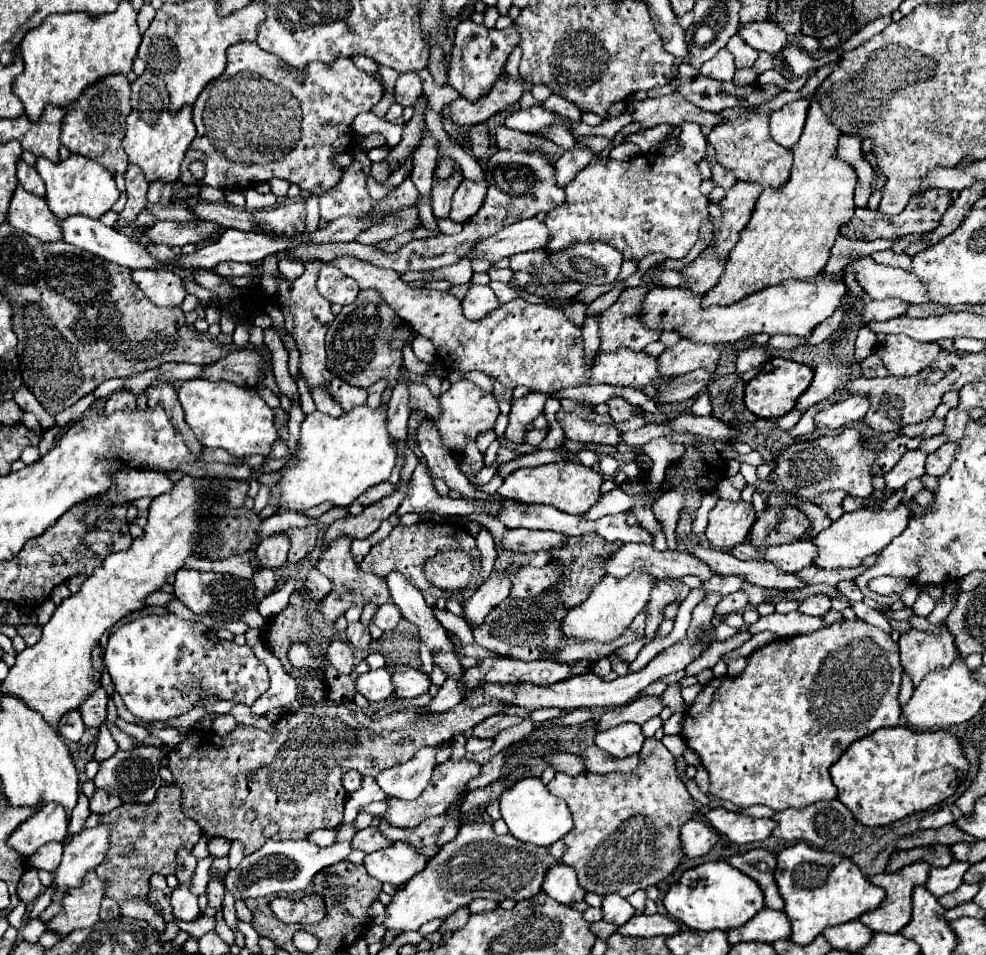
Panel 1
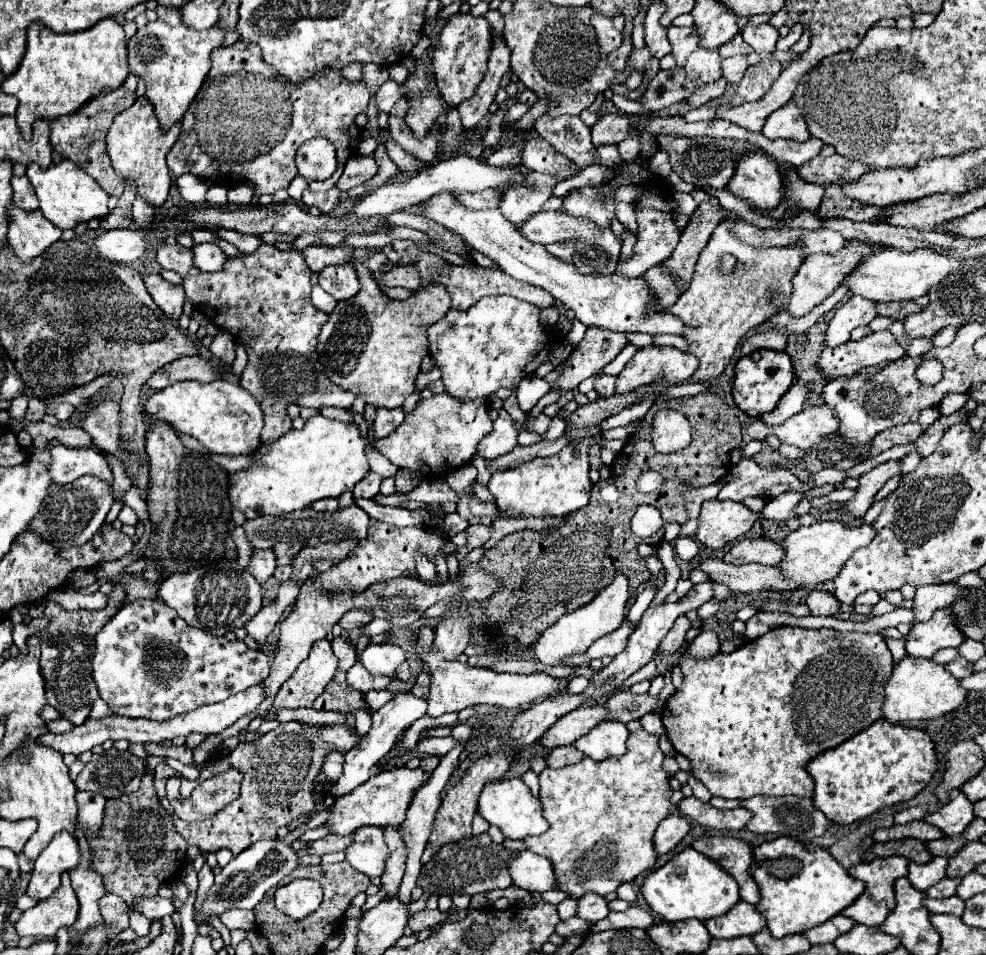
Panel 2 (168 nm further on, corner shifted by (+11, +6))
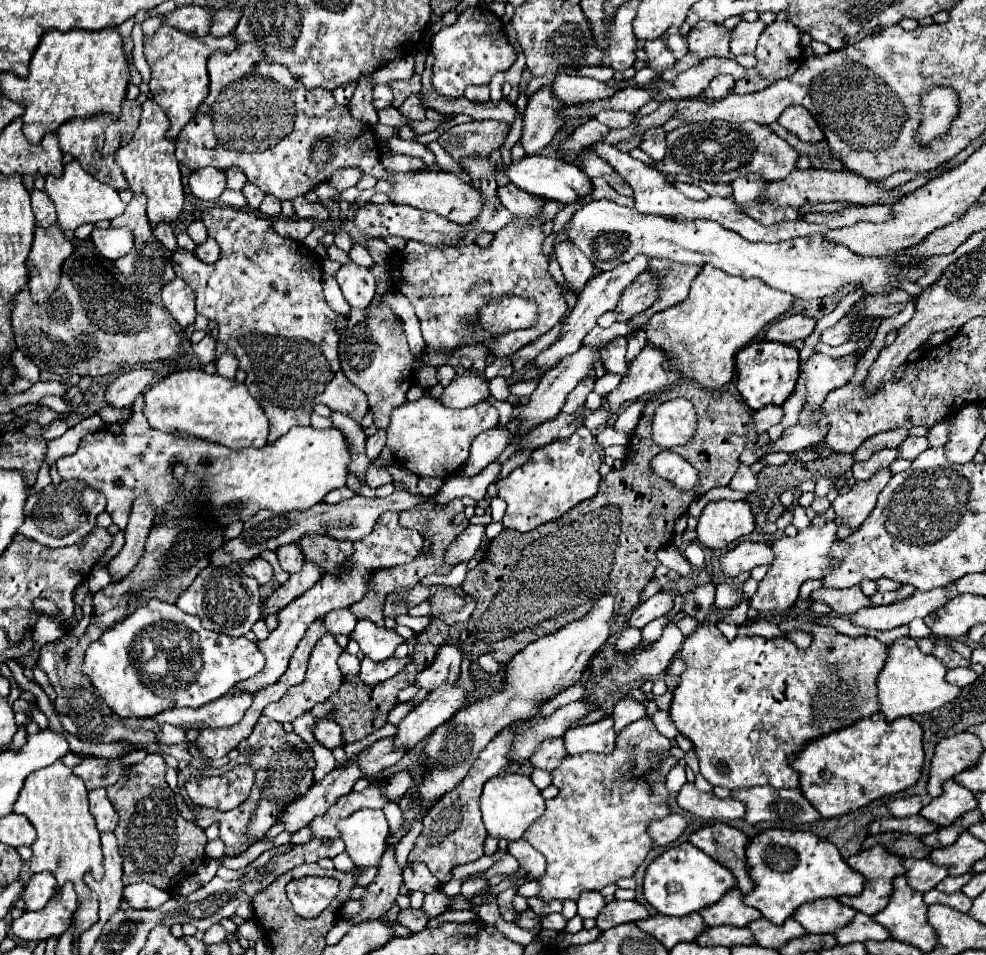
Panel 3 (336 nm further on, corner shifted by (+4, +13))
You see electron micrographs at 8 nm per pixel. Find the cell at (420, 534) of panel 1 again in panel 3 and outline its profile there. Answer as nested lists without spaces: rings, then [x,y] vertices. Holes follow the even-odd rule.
[[[383,512],[383,516],[379,516],[373,532],[359,542],[353,542],[353,554],[349,556],[349,560],[343,562],[343,570],[339,570],[335,574],[325,574],[313,588],[303,592],[303,596],[299,596],[299,600],[293,600],[291,604],[287,604],[287,608],[281,608],[281,612],[277,614],[279,626],[269,634],[269,638],[257,642],[259,650],[267,658],[263,672],[259,676],[253,676],[251,680],[243,680],[241,684],[237,684],[237,688],[247,690],[247,692],[257,692],[259,688],[277,682],[281,678],[281,674],[287,670],[287,664],[289,664],[289,658],[291,658],[295,646],[299,644],[301,636],[305,634],[305,630],[309,628],[309,624],[313,620],[323,618],[331,610],[347,608],[347,606],[359,602],[365,596],[367,584],[375,572],[379,572],[383,568],[397,566],[397,564],[411,562],[417,554],[421,554],[421,546],[423,546],[423,536],[415,530],[403,528],[399,524],[399,514]]]

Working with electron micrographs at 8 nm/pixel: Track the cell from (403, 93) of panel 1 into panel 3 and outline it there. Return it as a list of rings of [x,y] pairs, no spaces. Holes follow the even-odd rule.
[[[377,84],[373,90],[373,106],[377,110],[381,110],[381,108],[391,106],[391,102],[393,102],[393,92],[391,92],[389,84]]]

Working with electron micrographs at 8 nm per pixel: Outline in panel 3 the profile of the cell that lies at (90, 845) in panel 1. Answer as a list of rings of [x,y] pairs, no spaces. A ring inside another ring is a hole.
[[[41,872],[41,874],[33,874],[31,880],[27,882],[25,890],[23,890],[23,900],[27,904],[25,910],[41,910],[45,908],[45,904],[53,898],[57,890],[55,884],[55,876],[51,872]]]

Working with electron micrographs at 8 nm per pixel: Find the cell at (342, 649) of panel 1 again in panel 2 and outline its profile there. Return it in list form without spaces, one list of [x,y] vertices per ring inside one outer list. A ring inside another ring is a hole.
[[[316,641],[310,655],[300,663],[296,673],[280,687],[272,709],[264,713],[266,721],[278,717],[280,709],[312,707],[314,699],[324,691],[328,681],[336,673],[336,655],[332,653],[330,641]]]

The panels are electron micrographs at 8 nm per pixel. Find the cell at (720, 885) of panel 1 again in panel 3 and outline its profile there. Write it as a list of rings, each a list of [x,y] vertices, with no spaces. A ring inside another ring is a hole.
[[[683,842],[675,848],[665,850],[645,872],[643,894],[647,902],[659,912],[667,916],[687,916],[691,912],[699,912],[701,908],[713,906],[721,900],[727,890],[735,888],[735,876],[703,850],[695,848],[689,842]]]

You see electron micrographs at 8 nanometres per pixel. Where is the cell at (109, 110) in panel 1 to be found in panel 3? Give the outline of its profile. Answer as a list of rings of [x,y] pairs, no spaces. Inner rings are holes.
[[[125,98],[121,104],[119,118],[115,118],[111,114],[97,114],[97,116],[89,116],[89,118],[73,118],[73,120],[61,124],[57,130],[59,146],[63,152],[69,152],[75,160],[79,160],[79,164],[83,168],[87,168],[87,172],[91,172],[97,180],[113,186],[119,192],[127,190],[129,184],[127,184],[121,168],[115,162],[115,152],[121,148],[125,134],[135,132],[135,128],[139,126],[139,116],[141,116],[141,106],[137,104],[137,100]]]

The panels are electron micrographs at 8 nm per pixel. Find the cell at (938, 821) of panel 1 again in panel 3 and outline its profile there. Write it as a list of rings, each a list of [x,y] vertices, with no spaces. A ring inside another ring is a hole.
[[[911,796],[911,798],[897,798],[893,802],[889,802],[889,812],[897,818],[905,818],[905,816],[913,816],[919,814],[923,808],[923,800],[921,796]]]

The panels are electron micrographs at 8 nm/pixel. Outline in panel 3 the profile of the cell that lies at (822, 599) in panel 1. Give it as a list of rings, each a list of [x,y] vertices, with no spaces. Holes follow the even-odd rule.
[[[859,586],[847,588],[847,590],[819,588],[819,590],[815,590],[815,592],[811,594],[811,598],[825,602],[833,612],[837,612],[837,614],[841,614],[841,616],[849,616],[849,614],[857,612],[859,608],[871,606],[871,598],[865,596]]]

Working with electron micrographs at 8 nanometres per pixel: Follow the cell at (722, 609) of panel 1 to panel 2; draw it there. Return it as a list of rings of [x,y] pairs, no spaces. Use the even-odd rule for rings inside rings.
[[[710,599],[710,601],[704,603],[702,607],[698,607],[698,617],[700,617],[702,621],[708,619],[708,617],[712,617],[712,615],[718,611],[718,605],[720,605],[718,599]]]

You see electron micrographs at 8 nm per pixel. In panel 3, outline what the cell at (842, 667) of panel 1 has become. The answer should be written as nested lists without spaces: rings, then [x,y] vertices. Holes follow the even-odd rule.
[[[783,618],[779,630],[783,634],[791,630],[809,632],[813,642],[807,650],[799,650],[785,636],[737,636],[735,640],[727,640],[715,624],[701,622],[679,650],[679,658],[687,662],[687,670],[681,674],[681,682],[673,692],[669,714],[677,730],[693,742],[701,760],[701,774],[713,786],[725,786],[729,790],[751,788],[755,784],[797,788],[799,774],[789,764],[791,754],[799,754],[811,740],[853,726],[857,720],[879,712],[877,676],[887,660],[887,644],[873,636],[851,638],[833,626],[821,626],[809,620]]]

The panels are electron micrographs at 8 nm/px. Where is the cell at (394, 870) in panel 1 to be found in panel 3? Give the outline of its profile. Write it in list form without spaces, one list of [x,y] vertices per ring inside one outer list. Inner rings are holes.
[[[359,810],[339,820],[339,830],[355,866],[379,866],[389,838],[383,810]]]

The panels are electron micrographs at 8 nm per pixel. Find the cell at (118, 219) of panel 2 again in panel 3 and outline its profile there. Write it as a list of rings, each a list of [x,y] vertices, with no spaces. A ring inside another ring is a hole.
[[[133,194],[133,198],[131,198],[131,202],[127,204],[125,212],[123,212],[121,216],[113,218],[113,220],[111,220],[111,226],[115,226],[115,228],[127,226],[127,228],[133,230],[133,234],[135,234],[133,252],[127,254],[127,256],[123,256],[123,258],[119,258],[119,260],[115,262],[115,266],[129,278],[131,284],[135,284],[135,286],[139,288],[143,300],[151,300],[155,294],[161,292],[161,286],[163,286],[165,282],[169,282],[169,280],[175,278],[175,272],[173,272],[173,268],[171,268],[171,250],[163,248],[163,246],[155,240],[155,236],[151,234],[149,220],[147,220],[147,216],[145,216],[145,196]]]

